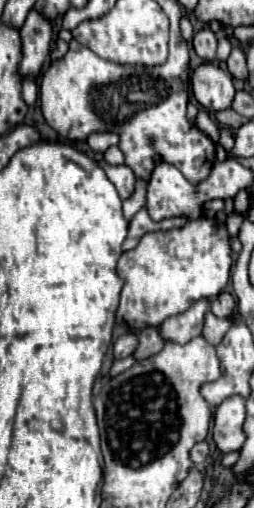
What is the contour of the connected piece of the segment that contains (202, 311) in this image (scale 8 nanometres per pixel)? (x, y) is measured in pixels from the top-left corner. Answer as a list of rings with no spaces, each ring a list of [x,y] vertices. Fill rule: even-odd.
[[[200,299],[200,301],[194,303],[194,307],[190,307],[188,311],[166,319],[166,321],[160,325],[160,327],[162,327],[162,337],[164,337],[166,341],[188,343],[190,339],[202,335],[202,325],[204,325],[204,317],[206,317],[208,309],[210,309],[208,299]]]

